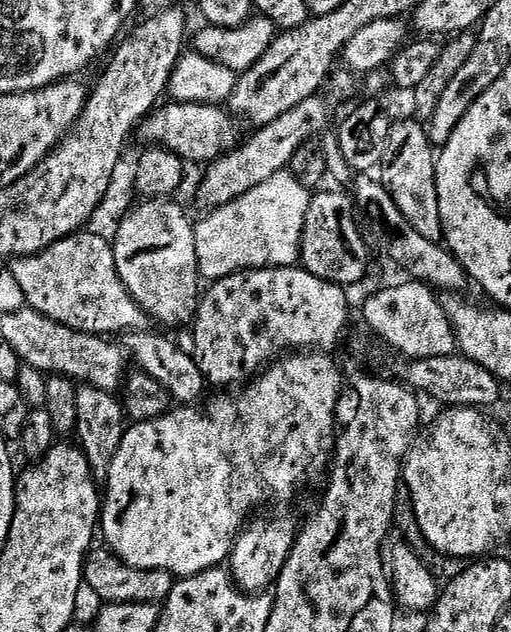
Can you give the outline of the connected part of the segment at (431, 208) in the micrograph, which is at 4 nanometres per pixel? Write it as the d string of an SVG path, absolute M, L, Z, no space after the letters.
M418 121L415 122L401 129L398 127L394 131L393 146L395 142L399 152L393 161L382 167L382 170L384 169L382 185L415 231L425 236L426 239L440 241L444 233L440 216L440 200L437 196L435 150L426 129L419 127Z

